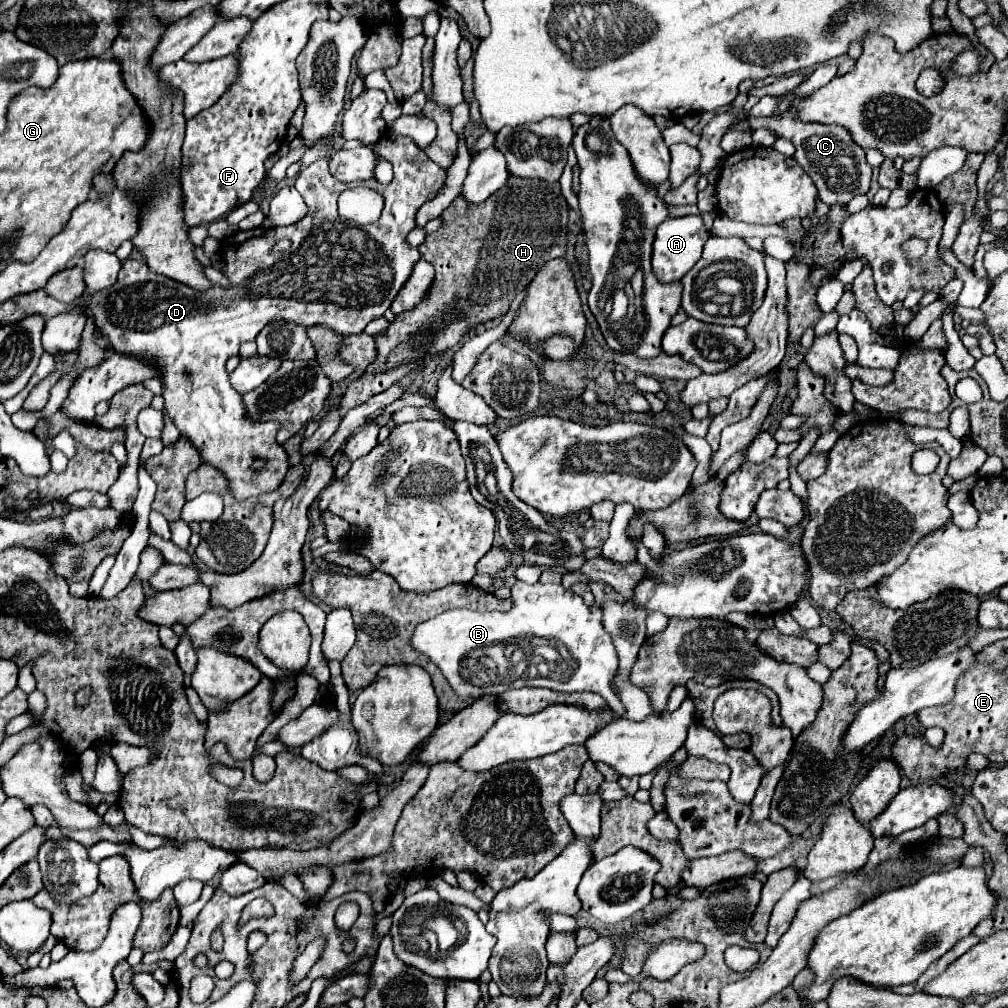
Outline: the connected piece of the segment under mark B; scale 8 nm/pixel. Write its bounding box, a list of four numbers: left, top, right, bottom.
[410,583,624,707]

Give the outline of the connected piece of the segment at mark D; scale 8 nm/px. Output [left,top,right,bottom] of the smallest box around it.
[88,137,448,501]

